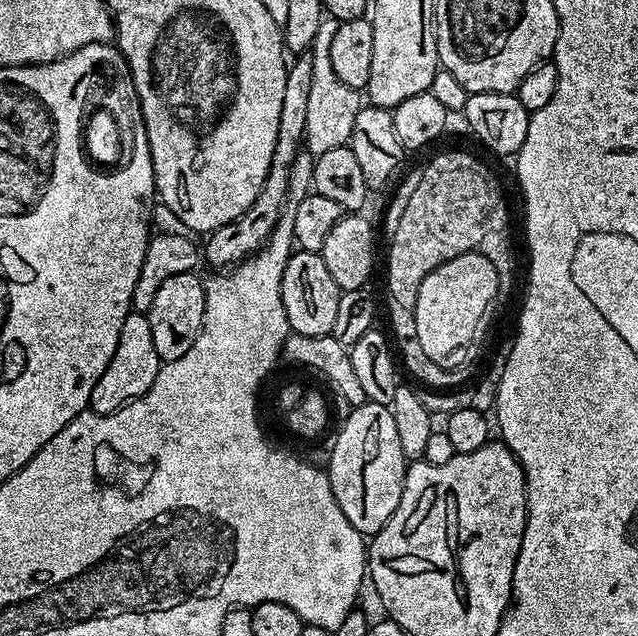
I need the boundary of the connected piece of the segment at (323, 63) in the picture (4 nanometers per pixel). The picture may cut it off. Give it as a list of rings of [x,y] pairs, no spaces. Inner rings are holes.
[[[329,16],[323,17],[320,28],[316,32],[316,40],[312,47],[312,72],[310,73],[310,85],[308,86],[308,128],[306,129],[305,149],[311,150],[311,155],[317,156],[324,152],[332,152],[332,148],[340,148],[347,145],[352,136],[352,124],[356,124],[356,112],[362,109],[364,98],[361,93],[352,88],[348,88],[348,84],[344,84],[344,80],[340,80],[340,76],[336,76],[336,72],[332,70],[332,60],[330,59],[330,45],[332,39],[336,36],[336,28],[339,21],[337,18]]]

